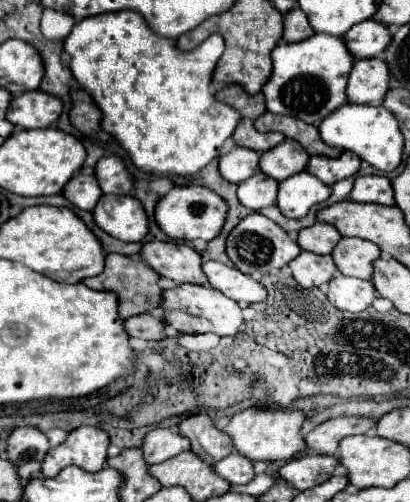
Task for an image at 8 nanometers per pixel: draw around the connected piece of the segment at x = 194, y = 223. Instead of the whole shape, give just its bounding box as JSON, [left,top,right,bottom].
[154,186,226,240]

